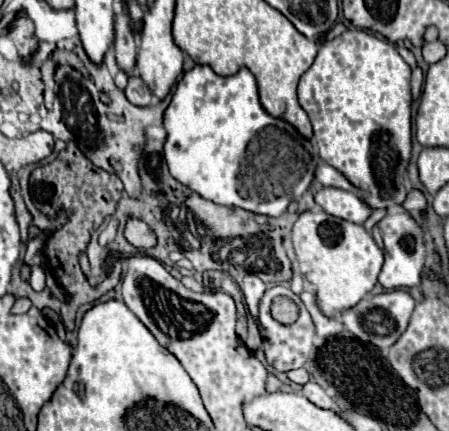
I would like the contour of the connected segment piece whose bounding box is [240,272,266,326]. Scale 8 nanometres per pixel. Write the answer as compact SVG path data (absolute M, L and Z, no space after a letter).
M248 272L244 276L244 282L242 282L240 288L244 292L244 298L246 298L246 306L248 306L250 316L254 318L256 326L260 326L260 322L258 322L258 304L260 304L260 296L264 296L264 292L266 292L266 284L258 278L258 274Z

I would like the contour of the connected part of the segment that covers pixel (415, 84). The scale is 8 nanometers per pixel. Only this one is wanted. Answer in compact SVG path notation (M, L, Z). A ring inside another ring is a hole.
M416 66L416 68L412 70L411 82L410 82L411 93L413 98L412 103L415 103L415 101L421 95L424 78L425 78L424 76L425 74L423 73L423 71L419 66Z

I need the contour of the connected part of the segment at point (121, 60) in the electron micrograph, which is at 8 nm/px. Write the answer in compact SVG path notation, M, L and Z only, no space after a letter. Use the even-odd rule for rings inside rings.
M124 6L122 14L116 18L116 38L114 38L114 52L120 70L130 74L136 66L136 36L132 34L132 20L128 8Z

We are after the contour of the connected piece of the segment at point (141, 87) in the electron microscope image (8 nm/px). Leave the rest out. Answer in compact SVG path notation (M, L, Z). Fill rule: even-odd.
M132 74L132 76L130 76L124 94L126 94L126 98L128 98L132 104L136 104L136 106L148 106L148 104L152 104L152 92L150 92L148 86L140 80L138 74Z

